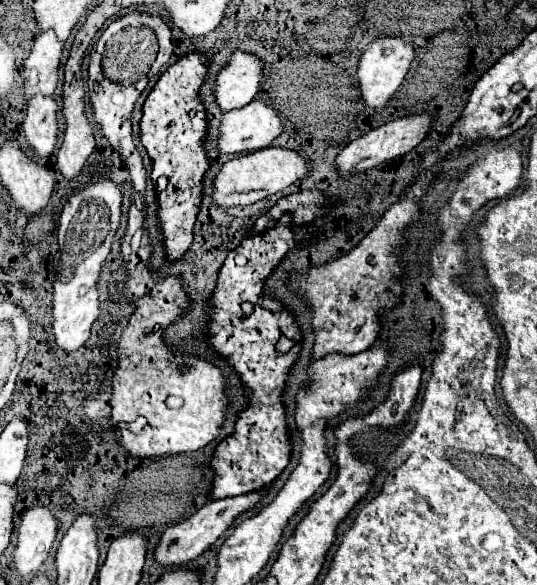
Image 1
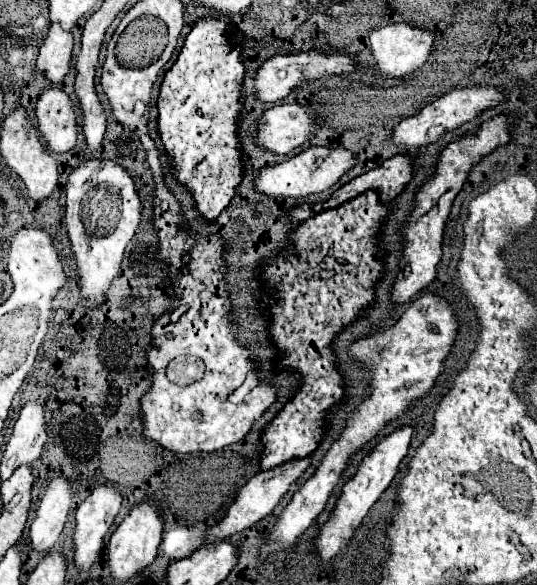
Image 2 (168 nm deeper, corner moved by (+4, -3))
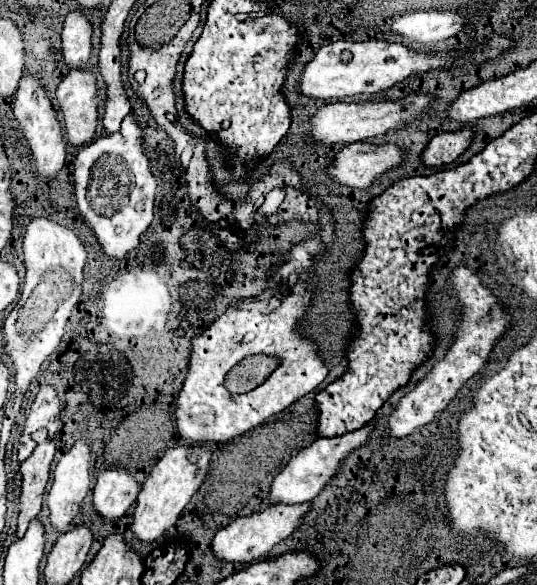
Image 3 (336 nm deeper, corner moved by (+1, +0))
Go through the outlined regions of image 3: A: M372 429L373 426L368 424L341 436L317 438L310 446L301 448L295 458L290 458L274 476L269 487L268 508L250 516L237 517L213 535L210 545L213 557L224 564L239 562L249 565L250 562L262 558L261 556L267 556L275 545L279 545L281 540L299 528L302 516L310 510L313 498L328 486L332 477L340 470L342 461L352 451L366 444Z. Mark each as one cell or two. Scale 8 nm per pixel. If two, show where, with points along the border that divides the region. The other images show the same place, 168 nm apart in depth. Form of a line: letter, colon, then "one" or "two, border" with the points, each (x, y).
A: two, border (310, 502), (291, 504), (283, 502), (270, 505)

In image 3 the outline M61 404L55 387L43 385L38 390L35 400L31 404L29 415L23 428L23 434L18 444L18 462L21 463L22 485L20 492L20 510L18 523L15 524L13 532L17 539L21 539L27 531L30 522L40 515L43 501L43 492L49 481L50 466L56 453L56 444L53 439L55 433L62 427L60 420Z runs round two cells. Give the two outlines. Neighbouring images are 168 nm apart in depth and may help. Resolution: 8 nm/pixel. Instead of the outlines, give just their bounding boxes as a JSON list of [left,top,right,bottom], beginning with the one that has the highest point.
[[18,385,62,463],[13,430,56,539]]

